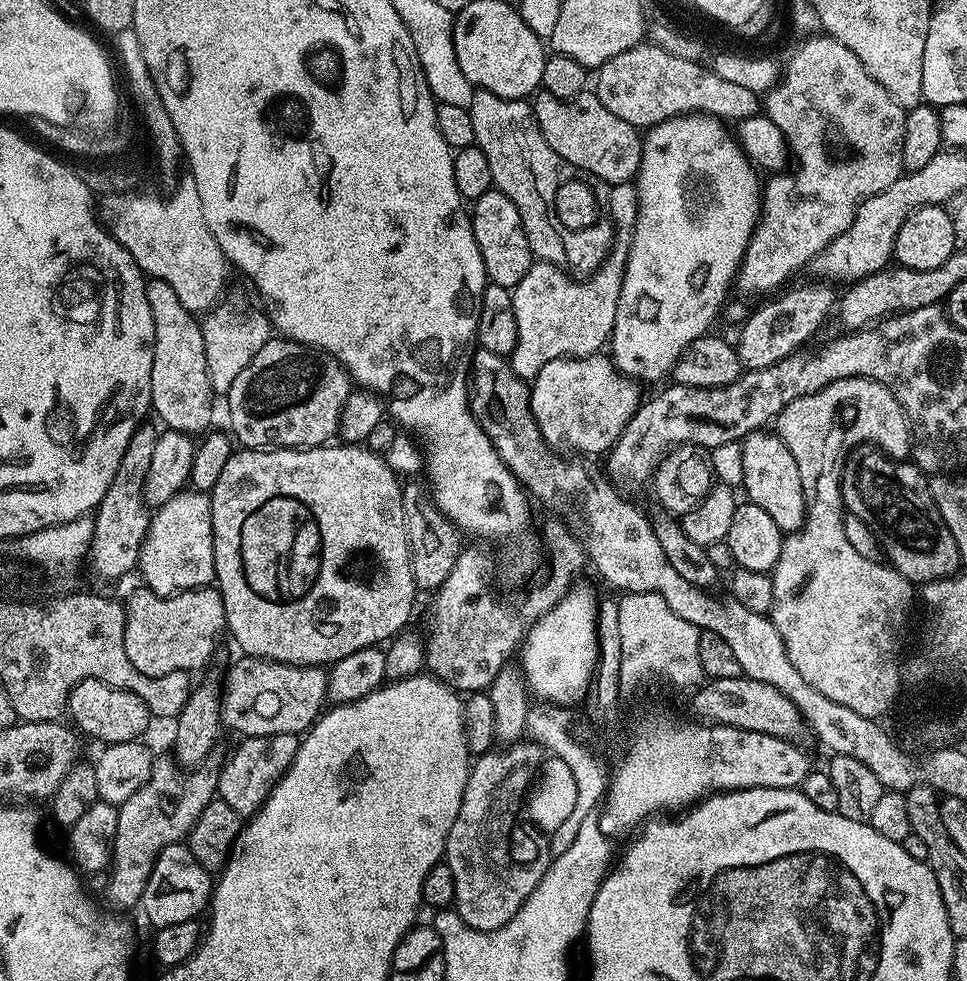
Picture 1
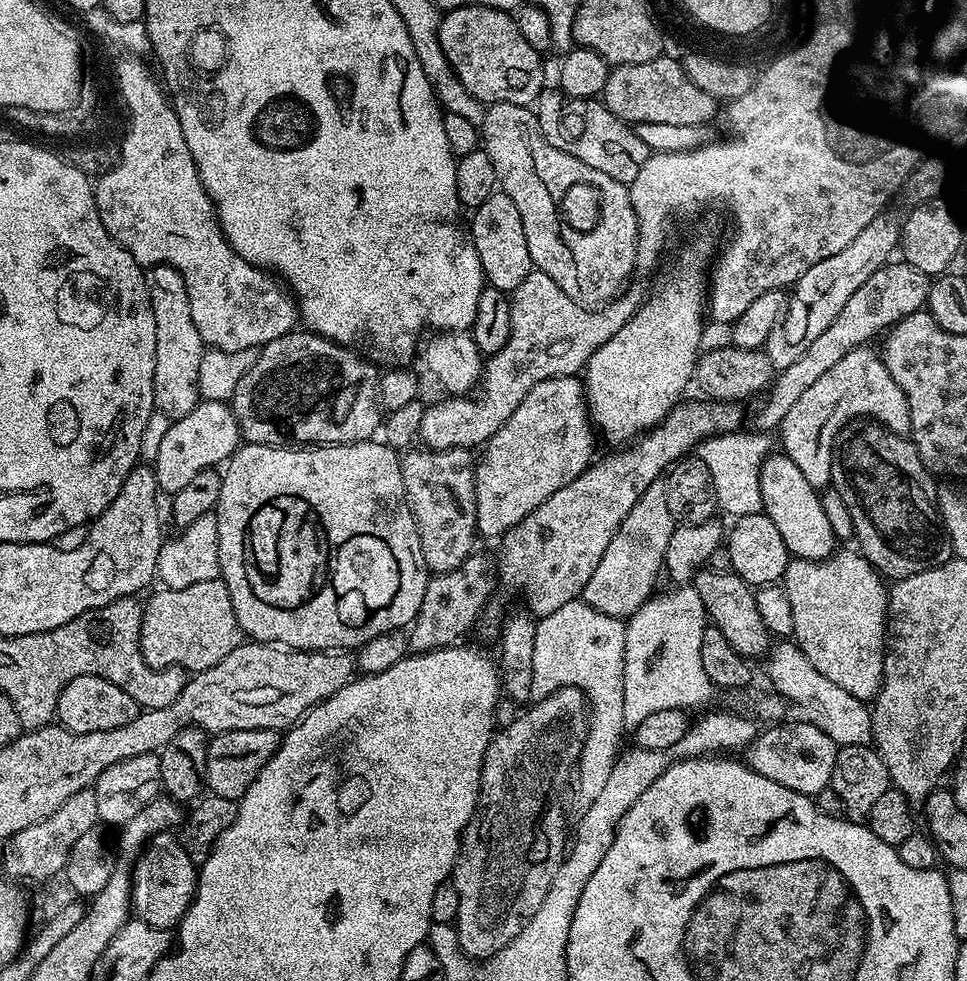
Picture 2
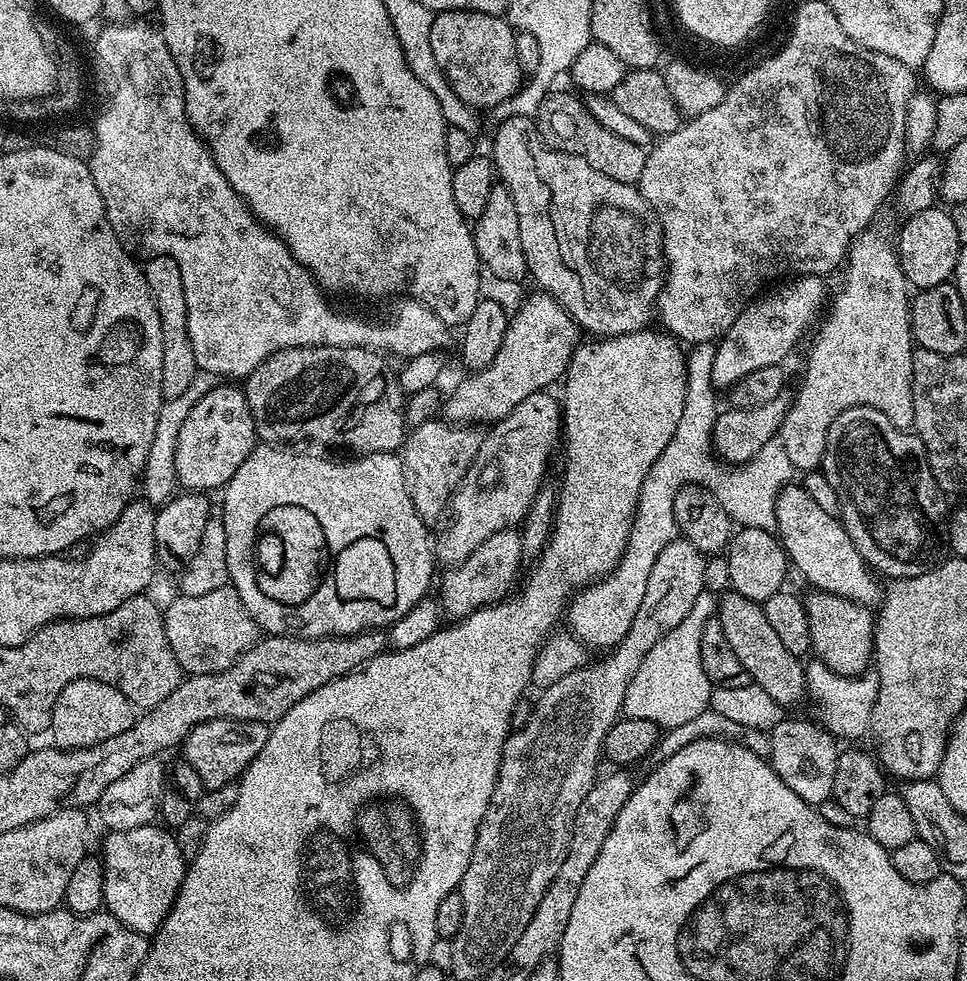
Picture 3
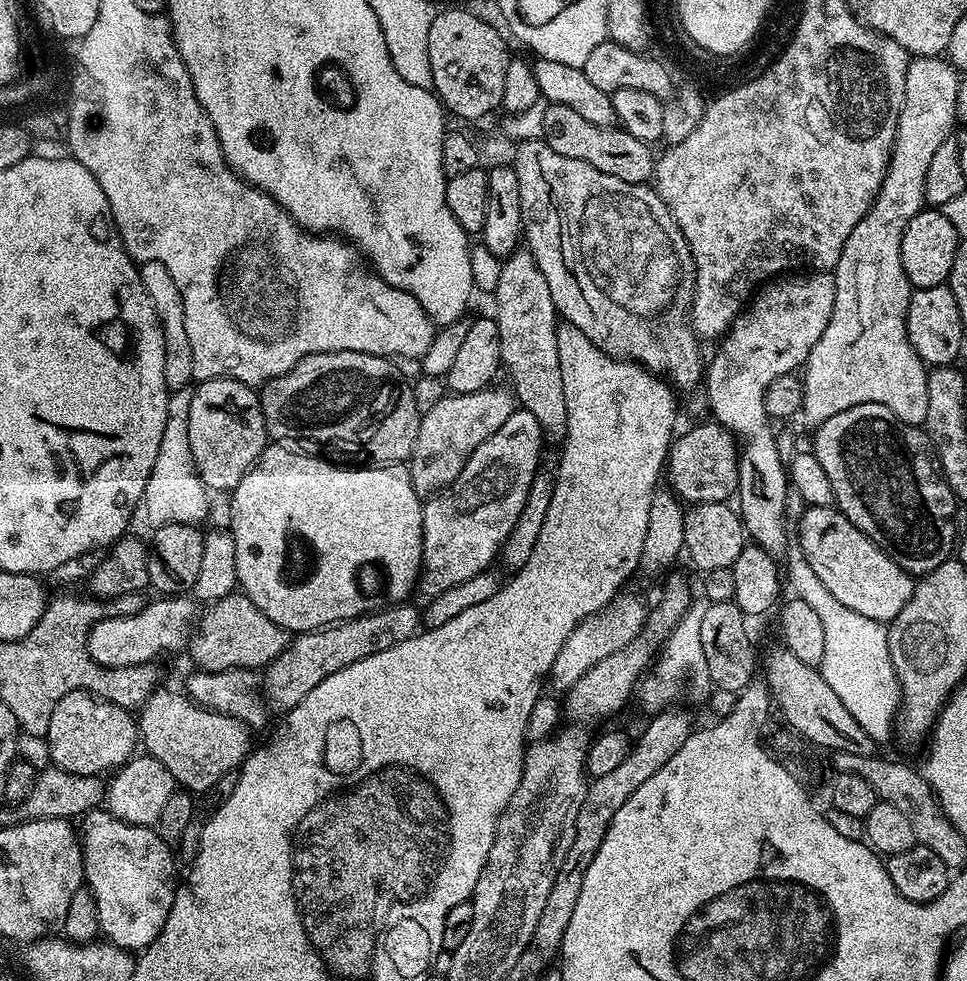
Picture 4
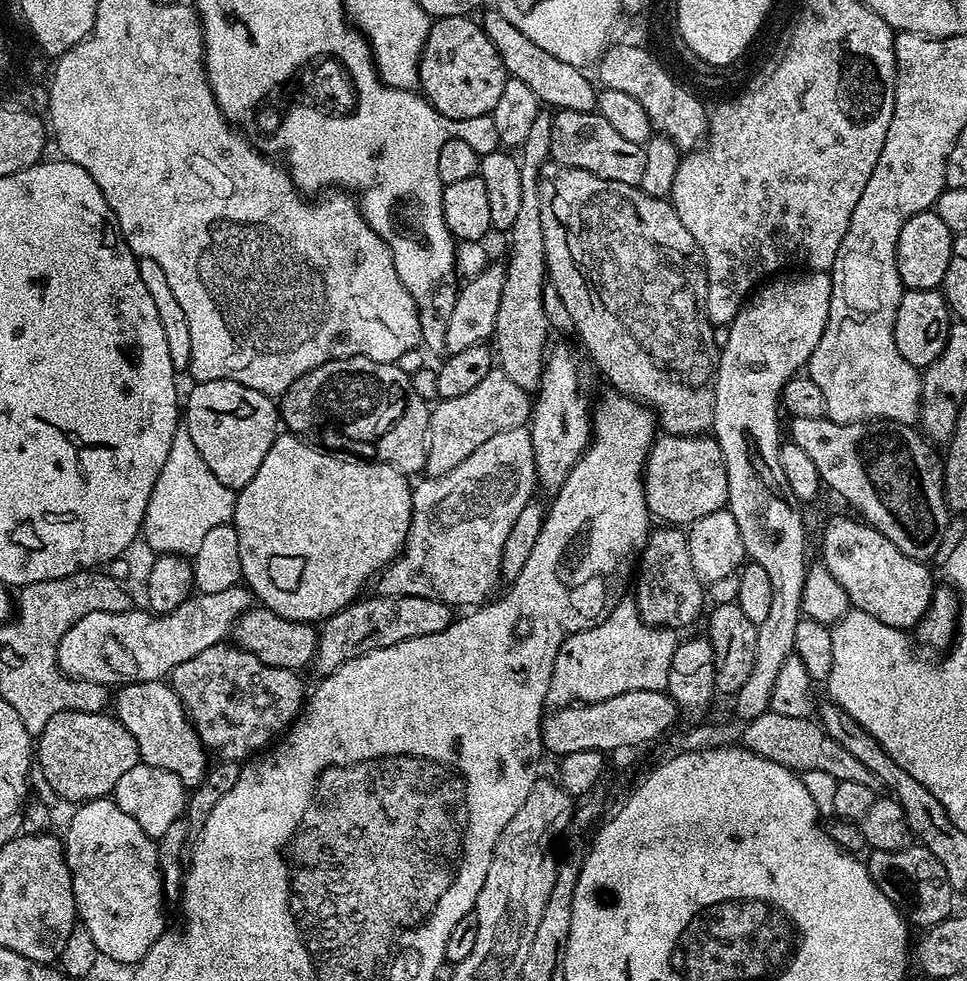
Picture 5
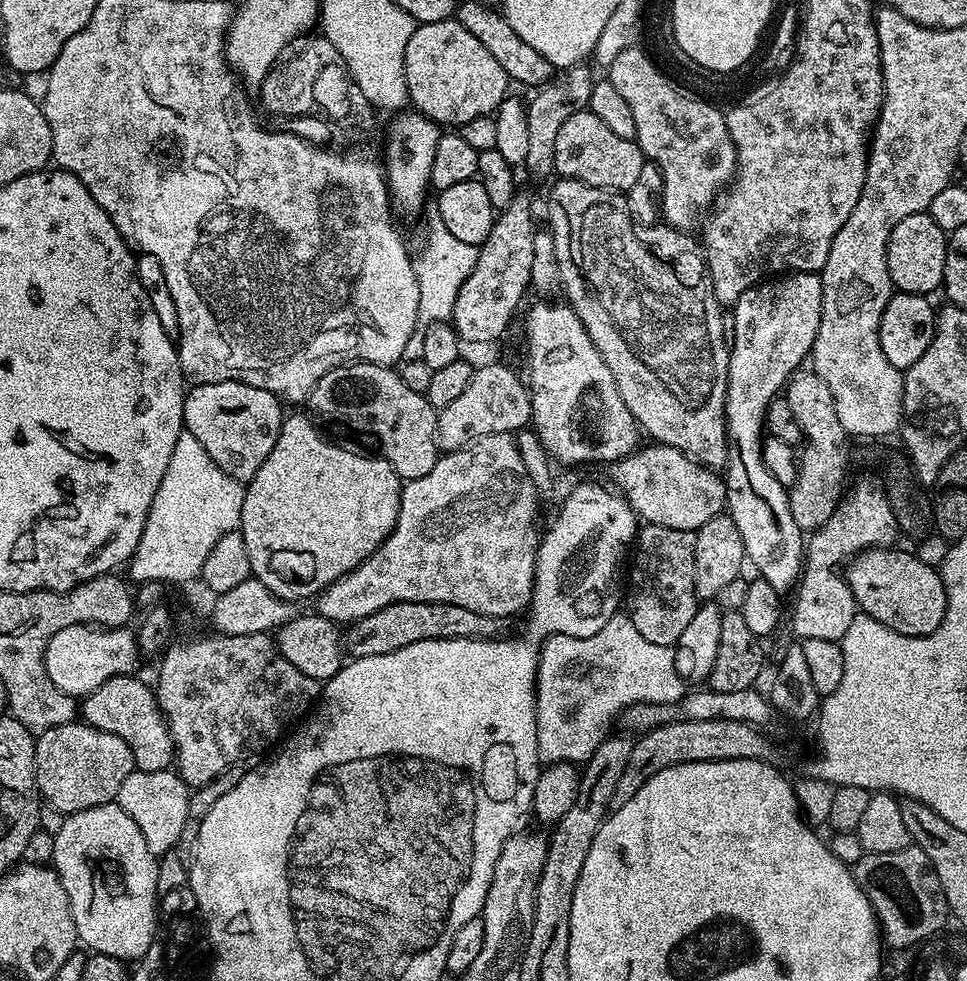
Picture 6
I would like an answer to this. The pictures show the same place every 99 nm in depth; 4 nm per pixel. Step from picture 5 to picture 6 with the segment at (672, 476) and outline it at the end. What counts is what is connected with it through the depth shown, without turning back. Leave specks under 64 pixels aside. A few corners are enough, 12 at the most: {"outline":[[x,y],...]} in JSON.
{"outline":[[649,443],[606,472],[644,524],[696,531],[728,485]]}

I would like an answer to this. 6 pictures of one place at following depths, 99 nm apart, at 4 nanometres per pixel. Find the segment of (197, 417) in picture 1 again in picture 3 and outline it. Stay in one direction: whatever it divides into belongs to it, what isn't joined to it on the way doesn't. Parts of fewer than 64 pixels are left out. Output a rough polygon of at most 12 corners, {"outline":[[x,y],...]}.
{"outline":[[178,262],[142,267],[162,326],[162,394],[178,398],[198,371]]}

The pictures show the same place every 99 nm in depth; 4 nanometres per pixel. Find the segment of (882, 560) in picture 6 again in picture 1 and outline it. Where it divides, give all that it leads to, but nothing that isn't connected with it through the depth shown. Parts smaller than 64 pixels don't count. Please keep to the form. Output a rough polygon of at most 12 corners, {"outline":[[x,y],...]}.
{"outline":[[772,430],[739,441],[742,491],[781,532],[804,525],[798,462]]}

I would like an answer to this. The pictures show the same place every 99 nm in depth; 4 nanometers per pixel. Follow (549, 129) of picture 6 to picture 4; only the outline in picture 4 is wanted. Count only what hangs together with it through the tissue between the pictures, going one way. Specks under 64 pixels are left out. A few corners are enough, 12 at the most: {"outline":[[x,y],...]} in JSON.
{"outline":[[532,253],[500,265],[500,362],[545,445],[563,445],[558,313]]}

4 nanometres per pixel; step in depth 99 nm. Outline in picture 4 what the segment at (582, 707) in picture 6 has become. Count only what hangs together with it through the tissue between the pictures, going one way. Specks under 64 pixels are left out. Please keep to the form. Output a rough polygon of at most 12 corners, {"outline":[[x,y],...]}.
{"outline":[[623,595],[562,642],[550,684],[572,688],[590,666],[644,631],[646,604]]}

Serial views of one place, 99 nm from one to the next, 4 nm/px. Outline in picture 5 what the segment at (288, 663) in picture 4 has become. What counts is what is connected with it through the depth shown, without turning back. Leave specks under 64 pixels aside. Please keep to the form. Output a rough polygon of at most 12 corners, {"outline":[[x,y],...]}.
{"outline":[[372,594],[319,625],[311,667],[446,630],[453,605]]}

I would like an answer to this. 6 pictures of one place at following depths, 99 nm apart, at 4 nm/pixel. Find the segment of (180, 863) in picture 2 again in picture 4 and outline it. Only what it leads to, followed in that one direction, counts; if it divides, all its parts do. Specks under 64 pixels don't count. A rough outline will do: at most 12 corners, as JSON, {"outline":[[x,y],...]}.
{"outline":[[89,810],[79,838],[103,939],[143,950],[178,887],[159,832]]}

